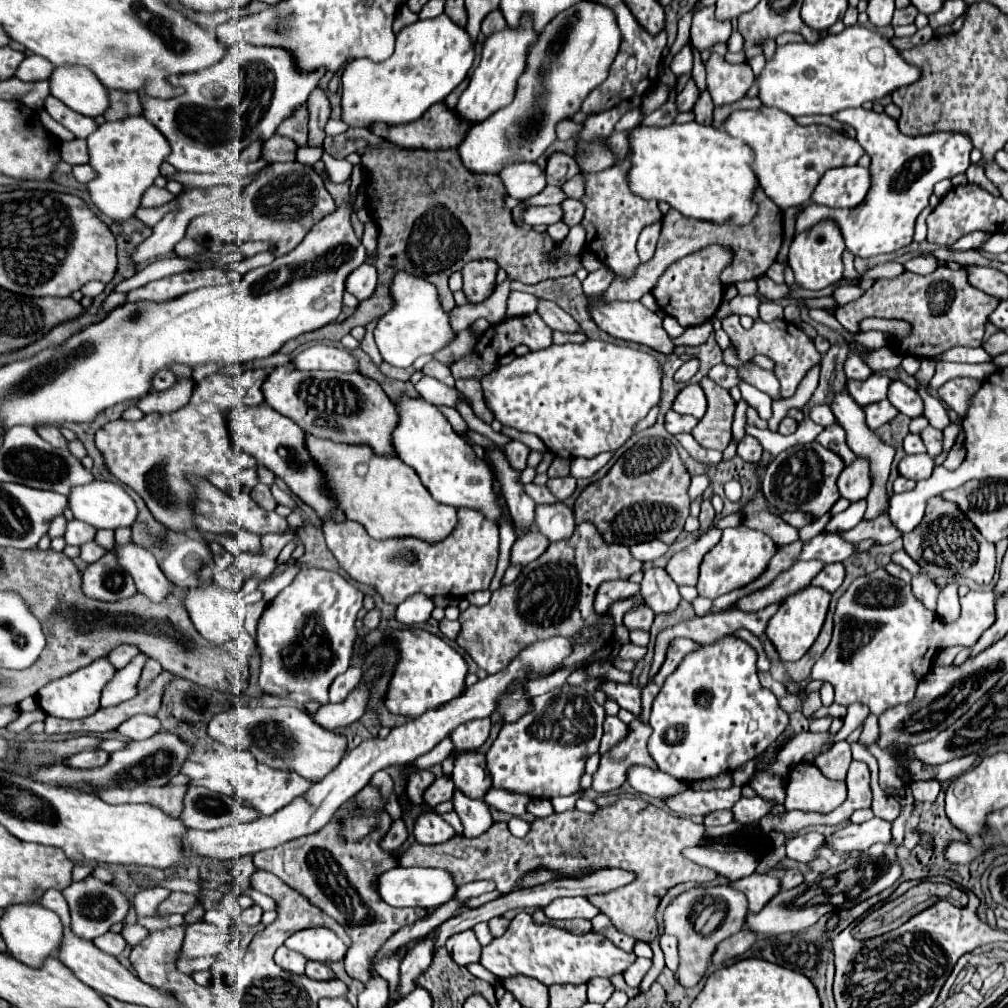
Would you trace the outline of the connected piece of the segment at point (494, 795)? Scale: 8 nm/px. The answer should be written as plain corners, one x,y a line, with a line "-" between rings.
496,787
490,789
484,797
484,801
488,805
496,807
498,811
518,815
518,817
522,817
526,813
526,807
532,799
534,797
528,793
516,793
516,791
508,791
508,789
496,789

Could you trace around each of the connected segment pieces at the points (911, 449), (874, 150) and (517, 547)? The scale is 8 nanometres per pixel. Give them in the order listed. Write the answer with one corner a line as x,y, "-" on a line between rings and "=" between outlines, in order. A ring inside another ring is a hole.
910,433
904,439
904,451
908,455
912,455
912,453
926,453
926,447
924,447
924,443
922,443
922,439
920,439
918,433
=
846,109
832,115
836,121
852,125
856,129
856,139
870,155
870,193
864,197
862,205
854,209
828,209
823,205
808,203
796,219
796,233
810,229
824,219
834,219
846,241
846,249
856,257
872,257
880,253
892,253
902,247
908,247
914,237
914,221
924,207
932,189
942,179
952,179
958,173
964,173
970,165
972,143
966,135
960,133
930,133
908,137
900,133
896,121
886,113
858,109
=
534,527
526,537
516,539
516,543
510,549
510,565
528,565
536,557
544,553
548,547
548,539

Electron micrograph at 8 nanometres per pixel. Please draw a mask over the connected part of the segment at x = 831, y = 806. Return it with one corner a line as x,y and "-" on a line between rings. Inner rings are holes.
800,763
788,775
785,809
830,813
846,801
846,783
826,779
816,765

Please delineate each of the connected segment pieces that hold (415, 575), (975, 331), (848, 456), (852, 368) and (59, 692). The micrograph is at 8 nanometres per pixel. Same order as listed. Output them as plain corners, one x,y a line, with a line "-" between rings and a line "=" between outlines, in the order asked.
458,509
458,529
442,543
428,545
424,541
404,537
404,539
372,539
362,525
356,521
324,521
322,531
328,549
338,559
340,567
358,583
370,585
384,603
400,605
416,593
424,595
468,595
472,591
488,589
496,573
496,561
500,553
498,525
484,519
478,511
=
938,267
930,275
904,271
894,279
876,279
874,285
864,291
862,297
846,303
844,307
838,307
834,317
850,333
858,333
858,323
864,317
904,319
912,323
912,335
898,343
898,351
902,355
912,355
918,359
932,359
954,345
980,347
988,315
996,309
998,303
1000,301
996,297
974,289
968,283
968,275
964,269
952,271
948,267
=
840,425
826,427
826,429
816,437
816,441
822,443
826,449
838,453
838,455
844,459
846,465
854,461
854,453
852,453
852,449
846,445
846,439
844,439
844,435
842,435
842,427
840,427
=
850,355
846,359
846,365
844,365
844,371
846,371
846,377
848,379
866,379
872,375
870,367
856,355
=
100,657
98,661
92,661
90,665
44,685
38,691
38,703
40,703
42,711
52,717
62,717
62,719
88,717
100,707
100,693
106,687
106,683
114,677
114,673
116,673
114,665
110,665
110,661
106,657

